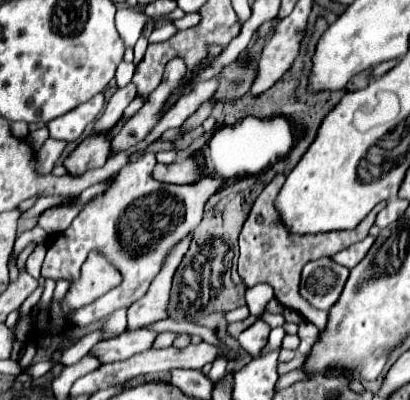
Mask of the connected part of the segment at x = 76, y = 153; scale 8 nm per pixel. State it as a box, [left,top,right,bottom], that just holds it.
[64,131,112,175]

